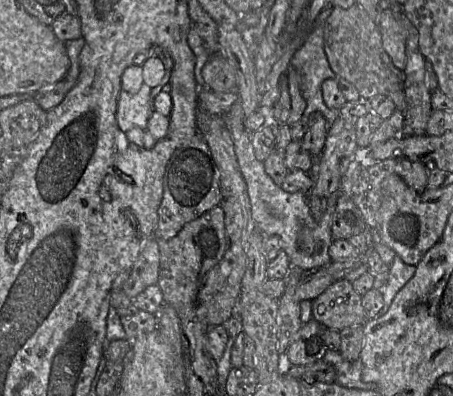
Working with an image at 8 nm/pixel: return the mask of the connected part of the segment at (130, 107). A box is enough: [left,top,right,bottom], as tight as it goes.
[116,83,160,132]

